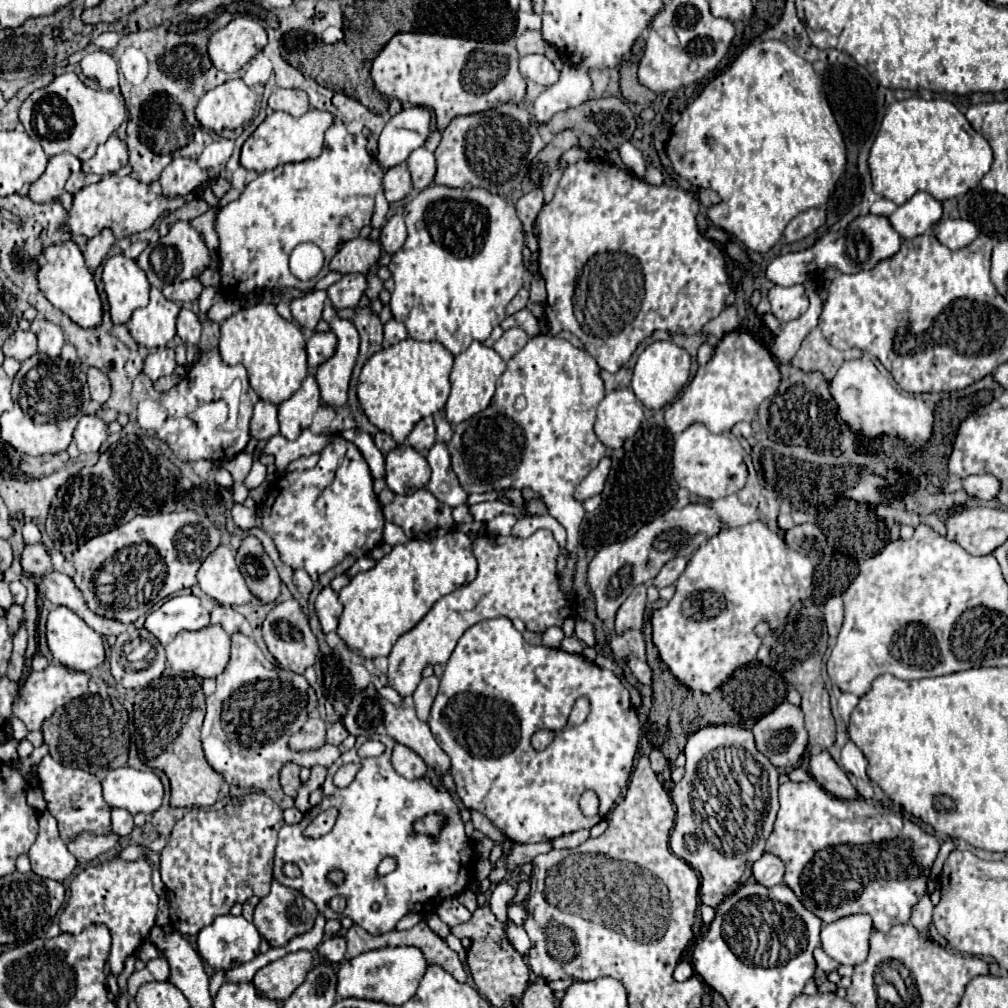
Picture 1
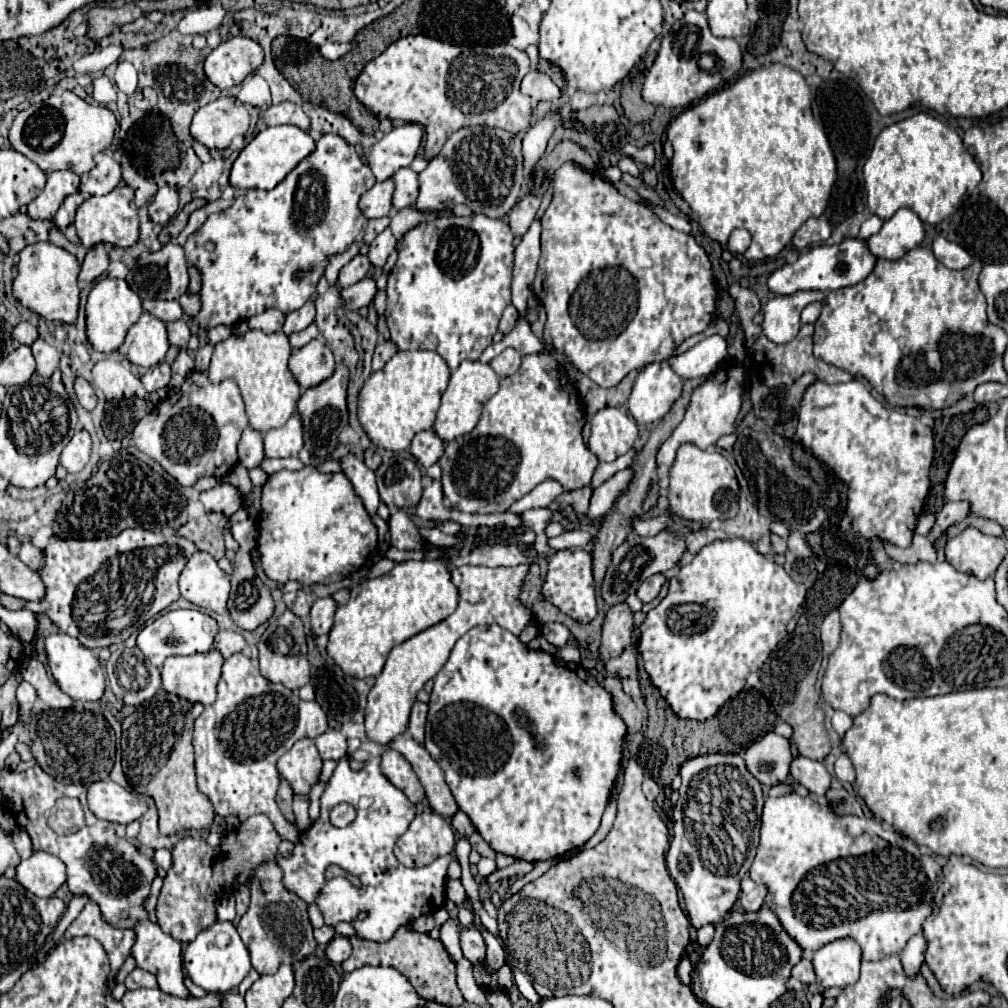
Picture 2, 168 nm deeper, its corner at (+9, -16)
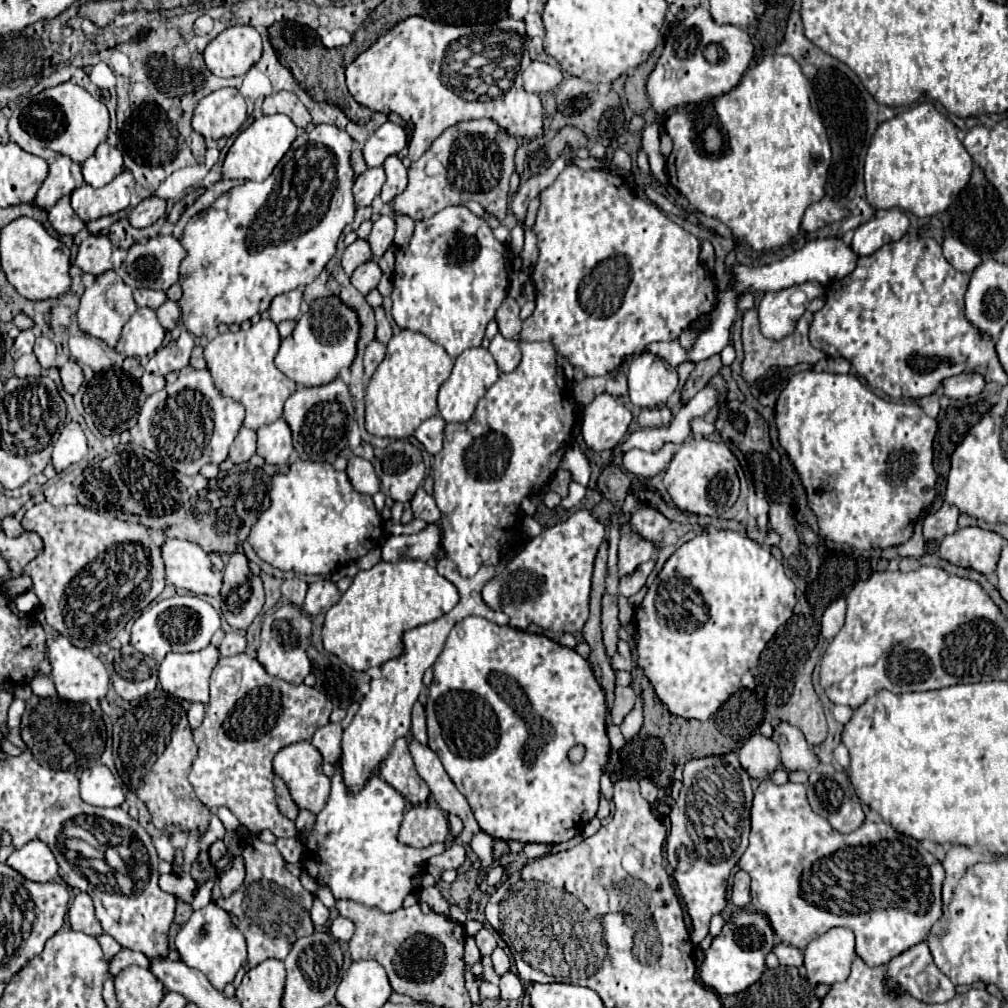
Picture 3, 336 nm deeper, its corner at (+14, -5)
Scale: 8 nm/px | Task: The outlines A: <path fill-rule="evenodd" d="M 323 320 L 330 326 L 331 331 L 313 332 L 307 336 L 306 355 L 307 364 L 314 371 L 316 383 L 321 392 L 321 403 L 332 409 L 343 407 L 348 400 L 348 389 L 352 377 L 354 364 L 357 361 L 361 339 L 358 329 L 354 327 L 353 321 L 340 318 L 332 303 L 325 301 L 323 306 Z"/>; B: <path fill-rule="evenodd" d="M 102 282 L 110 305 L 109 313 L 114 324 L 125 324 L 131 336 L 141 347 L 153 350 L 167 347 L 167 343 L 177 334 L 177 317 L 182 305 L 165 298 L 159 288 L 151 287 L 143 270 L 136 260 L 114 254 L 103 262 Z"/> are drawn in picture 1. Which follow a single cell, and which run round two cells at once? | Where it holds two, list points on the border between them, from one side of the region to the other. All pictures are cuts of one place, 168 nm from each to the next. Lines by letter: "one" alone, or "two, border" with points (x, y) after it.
A: two, border (331, 331), (337, 340), (333, 354), (313, 370)
B: two, border (151, 287), (148, 292), (147, 303), (138, 307), (124, 323)

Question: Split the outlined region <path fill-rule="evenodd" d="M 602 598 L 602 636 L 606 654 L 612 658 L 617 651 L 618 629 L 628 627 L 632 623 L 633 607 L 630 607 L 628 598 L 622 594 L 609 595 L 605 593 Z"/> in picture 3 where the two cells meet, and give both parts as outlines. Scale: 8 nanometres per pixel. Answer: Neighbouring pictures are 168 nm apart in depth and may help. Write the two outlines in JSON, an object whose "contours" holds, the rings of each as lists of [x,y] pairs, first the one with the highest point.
{"contours":[[[[605,593],[602,598],[602,636],[606,654],[612,658],[617,651],[618,629],[622,627],[619,620],[619,598],[618,594],[609,595]]],[[[618,594],[619,598],[619,620],[621,621],[622,626],[628,627],[630,623],[632,623],[632,613],[635,613],[635,611],[632,611],[633,607],[630,607],[628,602],[628,598],[623,596],[622,594]]]]}

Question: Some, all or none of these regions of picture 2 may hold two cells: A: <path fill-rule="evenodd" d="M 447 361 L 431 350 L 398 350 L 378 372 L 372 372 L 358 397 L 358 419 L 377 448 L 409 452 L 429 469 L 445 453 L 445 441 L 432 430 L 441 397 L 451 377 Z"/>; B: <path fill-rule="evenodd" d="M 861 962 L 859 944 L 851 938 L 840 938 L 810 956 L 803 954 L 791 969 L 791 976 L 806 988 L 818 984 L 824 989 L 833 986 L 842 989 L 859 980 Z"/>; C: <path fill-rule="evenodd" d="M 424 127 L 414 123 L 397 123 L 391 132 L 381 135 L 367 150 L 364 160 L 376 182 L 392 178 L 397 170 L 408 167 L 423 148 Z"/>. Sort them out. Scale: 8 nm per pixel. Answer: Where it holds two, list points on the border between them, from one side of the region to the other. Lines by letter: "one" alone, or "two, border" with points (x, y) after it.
A: two, border (431, 429), (420, 431), (411, 440), (409, 451)
B: two, border (810, 955), (813, 969), (817, 983)
C: one

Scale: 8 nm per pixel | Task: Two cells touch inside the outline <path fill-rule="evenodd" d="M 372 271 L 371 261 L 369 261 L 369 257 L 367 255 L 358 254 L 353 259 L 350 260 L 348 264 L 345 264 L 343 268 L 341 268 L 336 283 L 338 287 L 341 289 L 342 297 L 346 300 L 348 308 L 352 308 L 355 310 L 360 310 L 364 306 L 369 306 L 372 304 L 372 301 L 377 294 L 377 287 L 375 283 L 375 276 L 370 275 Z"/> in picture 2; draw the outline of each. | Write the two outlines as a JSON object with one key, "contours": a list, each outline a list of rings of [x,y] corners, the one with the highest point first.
{"contours":[[[[358,254],[353,259],[350,260],[348,264],[345,264],[343,268],[341,268],[336,283],[340,289],[348,288],[357,282],[363,280],[370,276],[372,271],[371,261],[369,261],[369,257],[367,255]]],[[[370,275],[360,282],[342,289],[342,297],[346,300],[348,308],[360,310],[364,306],[369,306],[377,294],[375,276]]]]}

